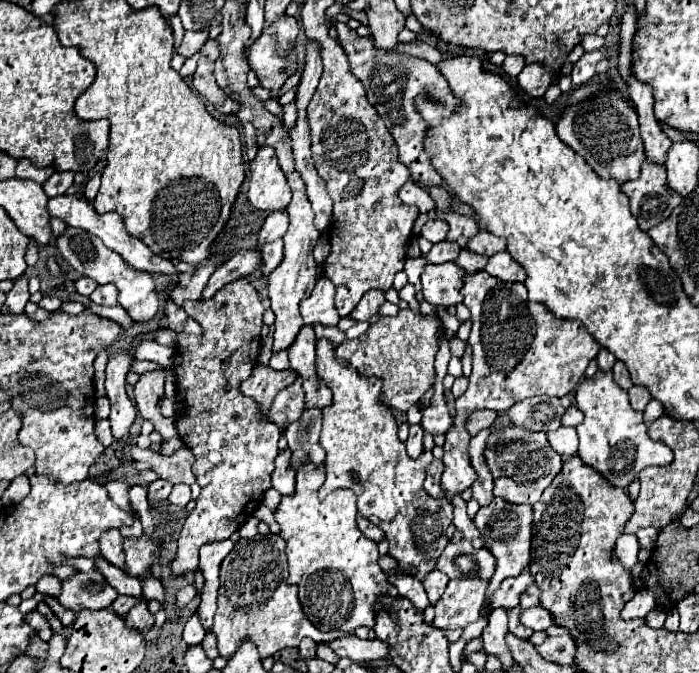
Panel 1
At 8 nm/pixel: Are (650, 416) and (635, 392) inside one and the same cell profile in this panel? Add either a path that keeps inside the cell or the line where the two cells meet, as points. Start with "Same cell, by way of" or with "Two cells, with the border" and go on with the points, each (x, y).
Two cells, with the border (643, 412), (644, 409), (648, 406), (648, 403), (652, 399)

